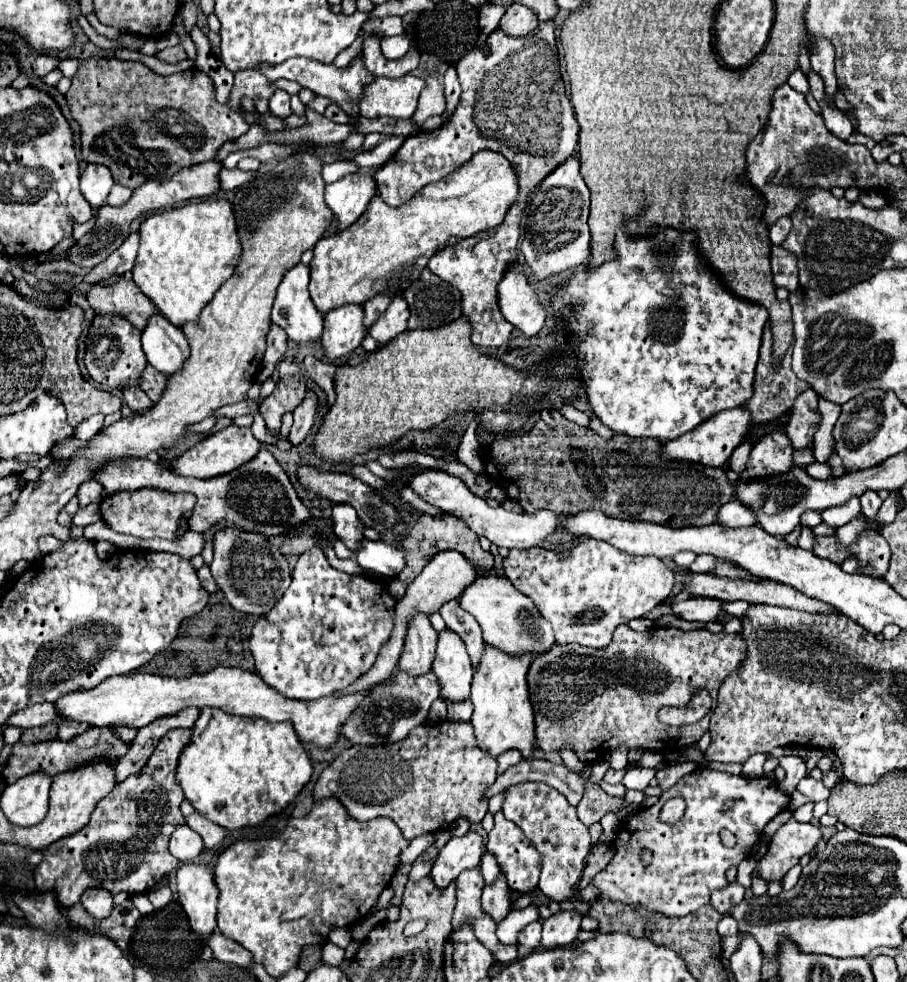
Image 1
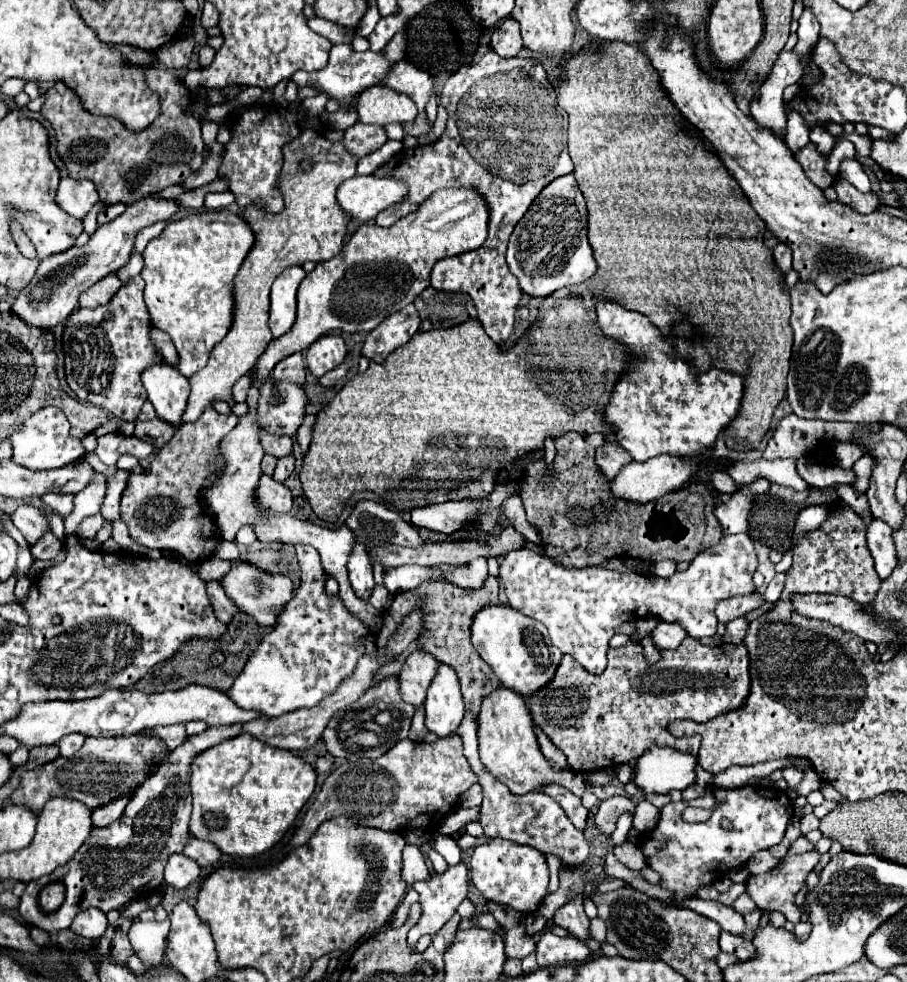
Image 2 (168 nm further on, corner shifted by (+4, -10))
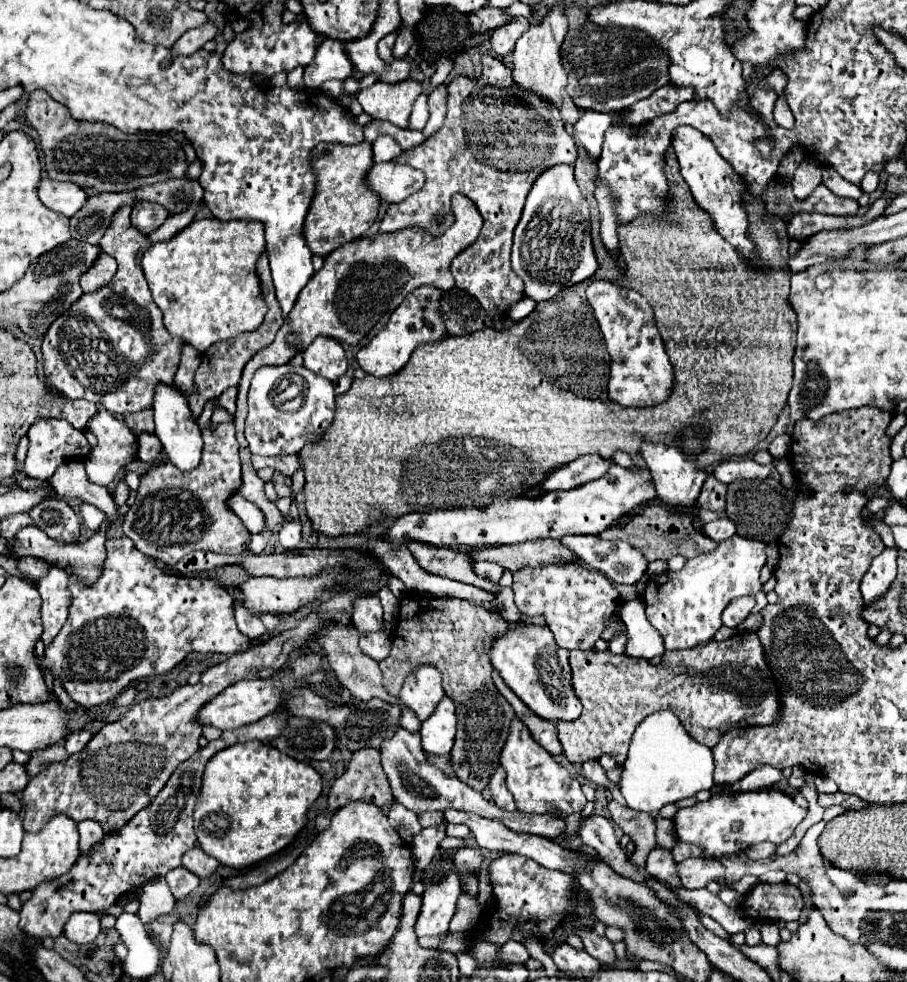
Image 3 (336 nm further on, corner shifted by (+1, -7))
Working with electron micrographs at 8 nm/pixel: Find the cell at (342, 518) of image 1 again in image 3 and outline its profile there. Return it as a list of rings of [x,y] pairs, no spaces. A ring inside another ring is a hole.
[[[362,593],[354,599],[354,627],[360,631],[378,631],[382,627],[382,605],[376,593]]]

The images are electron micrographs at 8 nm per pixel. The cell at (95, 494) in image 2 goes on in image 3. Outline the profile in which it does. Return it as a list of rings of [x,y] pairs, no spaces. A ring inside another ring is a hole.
[[[100,409],[98,415],[94,415],[94,419],[90,419],[88,431],[96,435],[98,445],[84,459],[86,473],[88,473],[88,479],[92,483],[98,483],[98,485],[104,485],[106,487],[106,485],[110,485],[114,481],[114,477],[116,477],[116,473],[118,473],[120,467],[124,467],[132,459],[136,459],[138,441],[136,441],[136,435],[128,429],[128,425],[122,419],[116,419],[112,413],[108,413],[104,409]]]

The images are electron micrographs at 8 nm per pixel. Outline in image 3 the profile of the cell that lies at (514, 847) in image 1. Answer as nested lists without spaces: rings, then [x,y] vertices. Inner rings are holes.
[[[504,853],[492,859],[488,867],[488,879],[494,889],[498,911],[488,915],[488,929],[484,935],[486,939],[494,939],[498,945],[504,945],[510,939],[524,941],[526,937],[548,939],[552,929],[568,913],[574,913],[574,907],[570,907],[566,899],[566,891],[570,891],[568,875],[562,875],[562,871],[546,869],[522,855]]]

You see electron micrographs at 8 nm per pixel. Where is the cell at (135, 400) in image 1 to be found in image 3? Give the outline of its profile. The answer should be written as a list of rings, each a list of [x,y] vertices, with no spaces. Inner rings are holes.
[[[142,433],[138,435],[138,457],[142,461],[156,461],[162,453],[162,445],[160,439],[154,433]]]

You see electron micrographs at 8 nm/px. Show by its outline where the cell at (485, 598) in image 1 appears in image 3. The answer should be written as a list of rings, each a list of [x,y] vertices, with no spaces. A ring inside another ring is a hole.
[[[516,623],[514,629],[492,639],[490,663],[500,673],[504,683],[542,719],[576,719],[580,715],[580,703],[570,687],[570,665],[566,649],[558,647],[554,633],[548,627],[534,623]]]

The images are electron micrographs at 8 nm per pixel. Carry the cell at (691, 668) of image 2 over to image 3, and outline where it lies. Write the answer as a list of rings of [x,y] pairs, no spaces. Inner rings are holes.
[[[756,633],[734,635],[726,641],[710,641],[696,645],[692,649],[666,651],[660,665],[650,665],[646,659],[630,655],[614,655],[612,651],[570,651],[572,667],[572,687],[582,703],[582,715],[574,721],[556,721],[558,739],[564,747],[564,755],[570,763],[586,763],[590,759],[600,759],[602,755],[612,755],[618,765],[628,757],[628,745],[634,729],[648,715],[670,709],[678,715],[680,723],[686,727],[690,737],[706,747],[714,747],[722,731],[730,727],[766,725],[778,719],[778,689],[764,661],[764,651]]]

